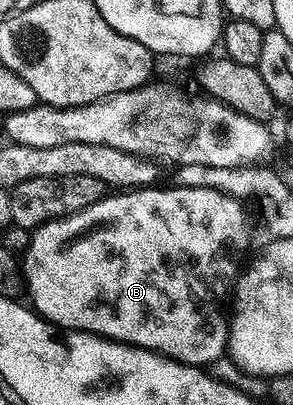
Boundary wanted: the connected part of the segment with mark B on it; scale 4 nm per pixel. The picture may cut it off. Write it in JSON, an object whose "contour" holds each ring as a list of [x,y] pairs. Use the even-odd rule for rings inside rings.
{"contour":[[[185,185],[160,188],[112,191],[74,215],[31,230],[32,238],[22,254],[27,300],[45,321],[65,331],[88,330],[95,337],[145,349],[178,364],[208,367],[204,365],[219,362],[228,348],[226,306],[233,296],[244,252],[252,241],[248,217],[241,202],[217,189]],[[64,253],[96,253],[92,265],[76,273],[74,285],[72,277],[64,277],[68,275],[64,273]],[[76,283],[84,283],[85,291],[80,291]],[[86,283],[92,285],[91,294],[86,291]],[[90,300],[92,309],[80,309]]]}

